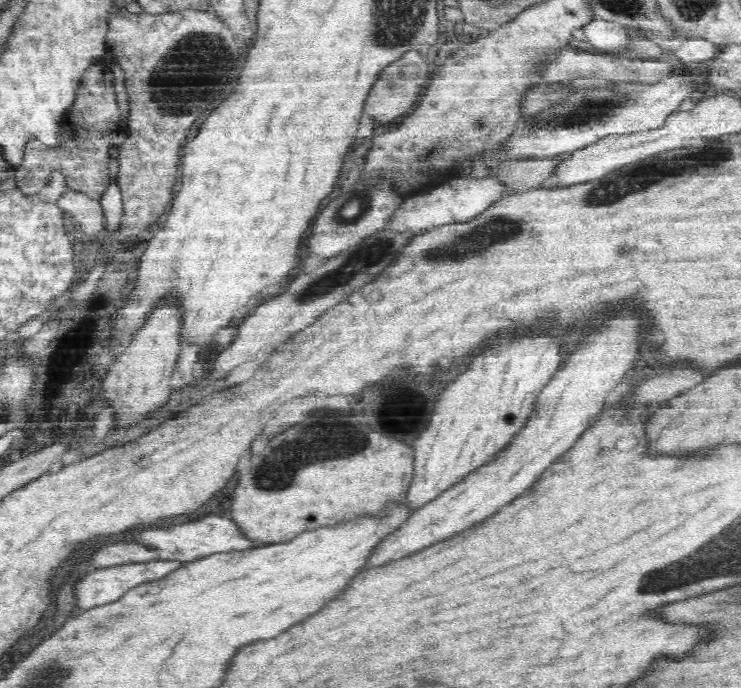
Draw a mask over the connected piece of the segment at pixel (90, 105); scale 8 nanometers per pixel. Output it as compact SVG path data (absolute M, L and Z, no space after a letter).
M94 65L82 76L76 100L69 116L66 117L64 128L64 135L68 135L66 142L58 148L52 148L37 140L29 140L25 146L23 161L15 169L17 186L26 194L38 193L38 190L42 190L42 176L30 174L30 170L38 172L42 168L50 171L58 169L66 177L67 187L100 200L110 180L108 150L113 146L112 139L119 129L118 117L119 106L115 97L112 73L106 65Z

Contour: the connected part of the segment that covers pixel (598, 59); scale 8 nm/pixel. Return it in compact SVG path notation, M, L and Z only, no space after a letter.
M562 50L562 54L558 54L553 62L546 66L546 73L542 74L541 82L546 85L549 83L566 82L570 78L604 78L611 81L652 82L660 79L670 68L671 66L665 59L644 56L636 59L630 59L626 56L624 58L608 58L608 56L592 56L592 54Z

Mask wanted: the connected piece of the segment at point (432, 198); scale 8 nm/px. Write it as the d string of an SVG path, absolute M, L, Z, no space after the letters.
M495 176L486 178L484 181L450 181L433 187L424 194L416 194L396 212L395 218L390 221L388 226L398 229L398 231L414 227L414 229L422 229L424 232L424 230L441 224L470 221L470 218L478 216L503 196L500 195L500 185L496 183Z

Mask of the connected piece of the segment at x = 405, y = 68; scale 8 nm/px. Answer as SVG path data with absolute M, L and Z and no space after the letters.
M407 50L402 58L390 62L390 66L378 72L378 82L370 88L368 98L364 102L364 114L372 118L378 128L380 124L390 124L394 118L410 112L412 104L418 100L418 95L422 94L427 84L428 76L428 60L420 58L416 50Z

